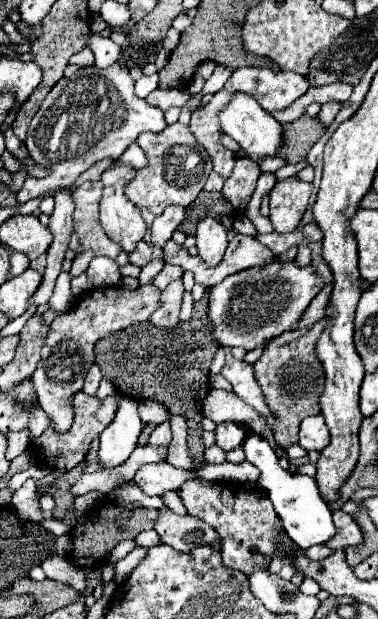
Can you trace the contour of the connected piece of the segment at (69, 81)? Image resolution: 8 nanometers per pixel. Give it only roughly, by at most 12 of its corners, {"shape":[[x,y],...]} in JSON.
{"shape":[[121,64],[59,80],[33,116],[17,202],[117,160],[163,112]]}

